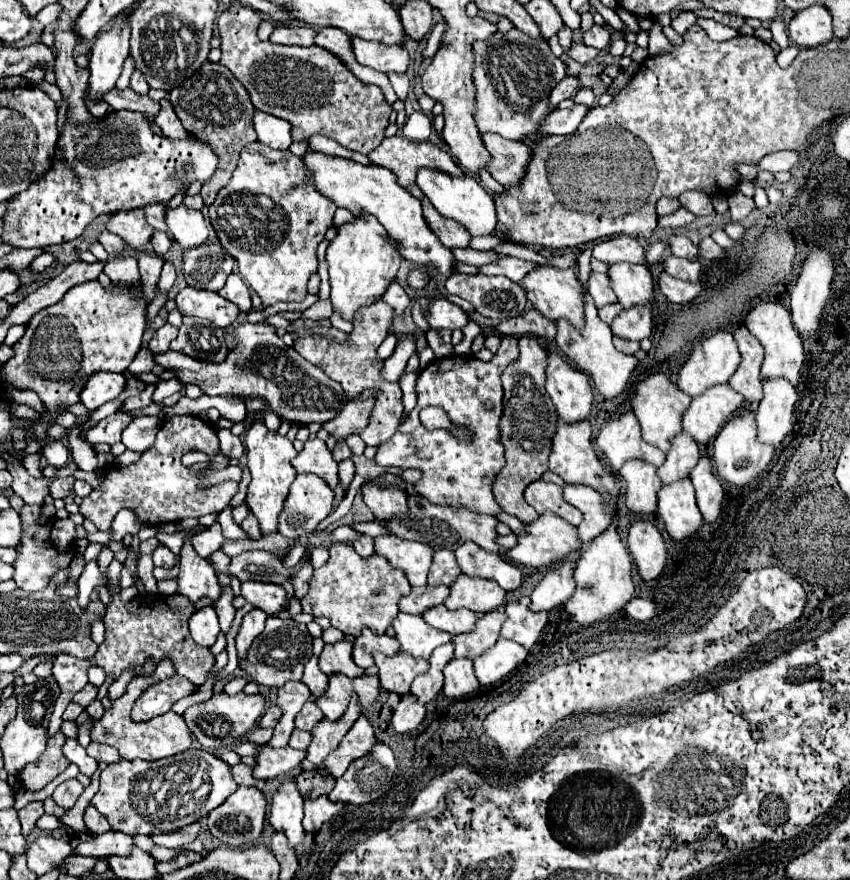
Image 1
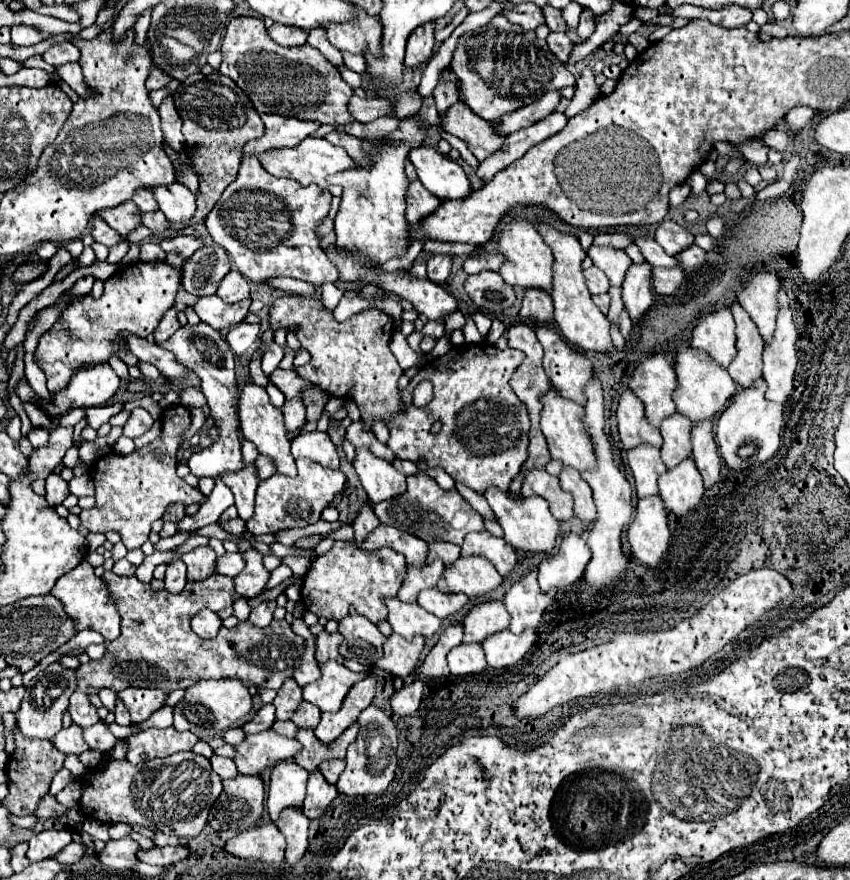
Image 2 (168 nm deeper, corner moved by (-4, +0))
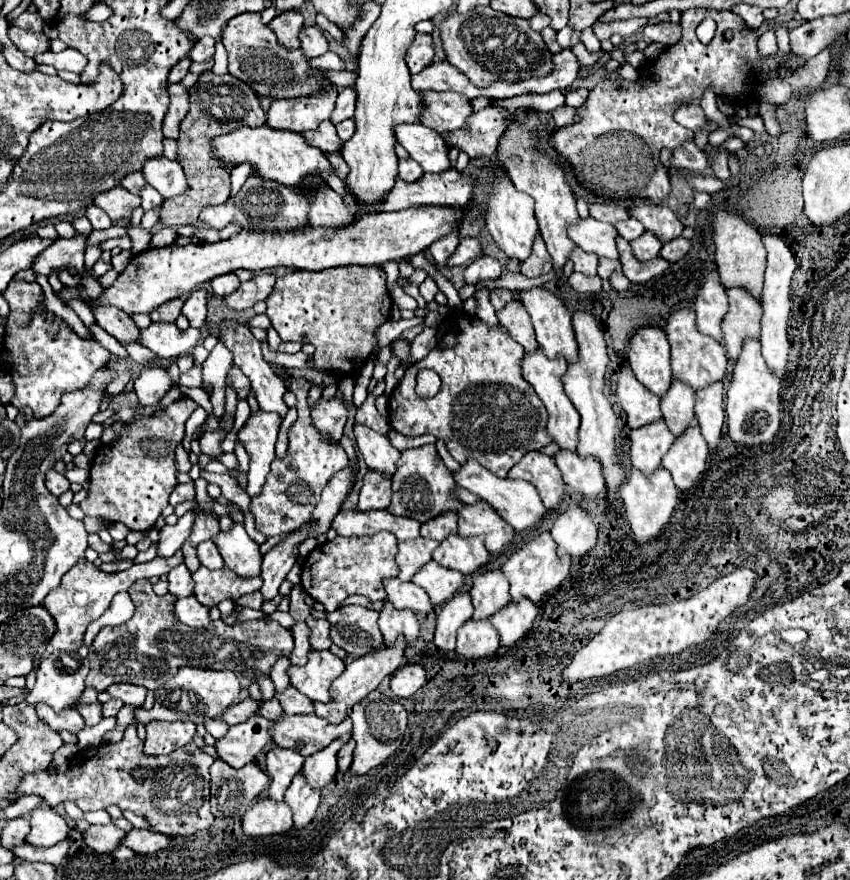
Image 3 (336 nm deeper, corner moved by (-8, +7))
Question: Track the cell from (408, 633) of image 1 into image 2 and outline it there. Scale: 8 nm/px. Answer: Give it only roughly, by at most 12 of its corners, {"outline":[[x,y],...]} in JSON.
{"outline":[[387,599],[389,623],[407,641],[433,637],[441,619],[417,603]]}

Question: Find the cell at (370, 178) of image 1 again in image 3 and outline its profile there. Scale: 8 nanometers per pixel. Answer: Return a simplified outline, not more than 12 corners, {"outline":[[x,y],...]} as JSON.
{"outline":[[241,126],[211,142],[223,168],[283,186],[335,174],[301,134]]}

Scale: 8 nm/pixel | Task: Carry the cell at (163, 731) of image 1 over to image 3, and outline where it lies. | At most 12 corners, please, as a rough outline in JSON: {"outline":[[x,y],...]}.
{"outline":[[193,722],[147,724],[145,754],[171,754],[193,740]]}

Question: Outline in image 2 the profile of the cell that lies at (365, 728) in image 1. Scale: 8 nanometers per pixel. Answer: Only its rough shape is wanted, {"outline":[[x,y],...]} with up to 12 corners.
{"outline":[[353,723],[335,743],[323,745],[311,729],[297,739],[303,751],[295,763],[315,771],[323,761],[345,759],[345,749],[357,739]]}

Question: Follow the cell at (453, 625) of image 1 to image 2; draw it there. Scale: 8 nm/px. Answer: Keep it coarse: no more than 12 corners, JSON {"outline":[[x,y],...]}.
{"outline":[[437,589],[419,593],[417,603],[439,619],[449,619],[469,597],[443,595]]}

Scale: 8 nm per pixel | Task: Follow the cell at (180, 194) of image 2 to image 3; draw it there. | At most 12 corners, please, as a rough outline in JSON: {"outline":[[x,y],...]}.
{"outline":[[145,160],[141,172],[163,198],[187,192],[175,160]]}

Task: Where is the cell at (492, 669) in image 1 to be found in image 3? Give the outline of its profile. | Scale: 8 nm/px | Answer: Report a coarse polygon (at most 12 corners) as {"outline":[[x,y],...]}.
{"outline":[[521,598],[489,622],[511,648],[531,630],[537,606]]}

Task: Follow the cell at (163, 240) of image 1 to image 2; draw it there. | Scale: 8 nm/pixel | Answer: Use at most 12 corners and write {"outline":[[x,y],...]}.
{"outline":[[161,211],[143,213],[143,225],[153,235],[169,231],[167,217]]}

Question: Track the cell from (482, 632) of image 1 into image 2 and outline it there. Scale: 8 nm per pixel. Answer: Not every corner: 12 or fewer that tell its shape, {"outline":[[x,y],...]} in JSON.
{"outline":[[501,601],[475,605],[463,643],[483,643],[509,627]]}

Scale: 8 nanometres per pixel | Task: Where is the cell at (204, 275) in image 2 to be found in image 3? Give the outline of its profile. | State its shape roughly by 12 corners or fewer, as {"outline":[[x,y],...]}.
{"outline":[[193,290],[181,314],[193,328],[207,316],[205,290]]}

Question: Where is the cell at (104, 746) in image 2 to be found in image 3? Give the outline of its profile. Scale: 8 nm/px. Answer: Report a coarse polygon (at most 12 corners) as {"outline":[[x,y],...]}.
{"outline":[[77,702],[75,708],[87,726],[101,720],[101,704]]}

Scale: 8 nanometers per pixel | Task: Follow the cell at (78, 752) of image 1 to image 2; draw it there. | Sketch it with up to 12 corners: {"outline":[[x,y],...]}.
{"outline":[[75,723],[51,741],[65,755],[87,751],[83,729]]}

